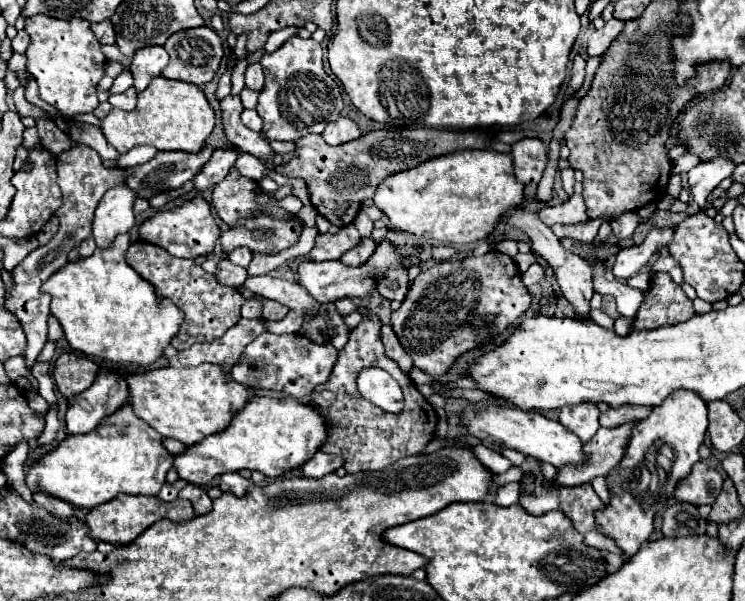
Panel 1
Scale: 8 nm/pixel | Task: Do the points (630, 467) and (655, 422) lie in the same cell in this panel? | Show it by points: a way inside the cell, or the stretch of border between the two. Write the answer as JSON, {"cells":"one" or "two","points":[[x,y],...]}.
{"cells":"one","points":[[643,444]]}

